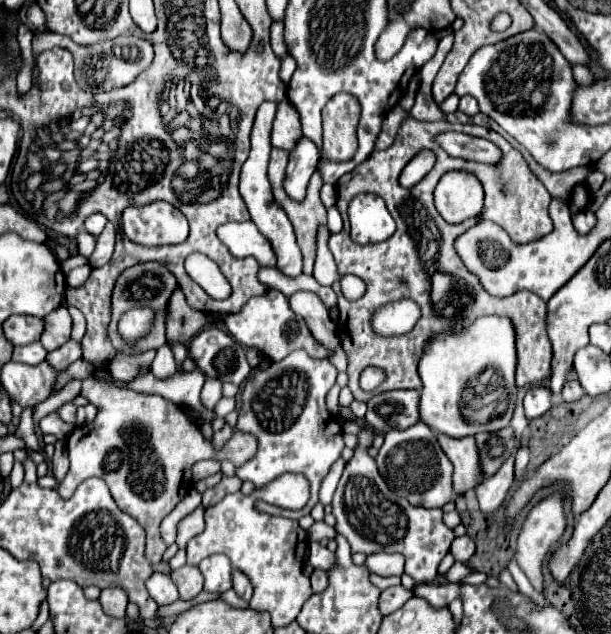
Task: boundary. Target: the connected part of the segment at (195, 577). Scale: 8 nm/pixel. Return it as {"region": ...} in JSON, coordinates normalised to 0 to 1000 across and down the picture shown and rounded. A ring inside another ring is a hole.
{"region":[[[300,891],[300,894],[286,897],[286,901],[280,901],[280,913],[290,923],[296,945],[316,945],[332,929],[332,907],[329,907],[326,894]]]}

